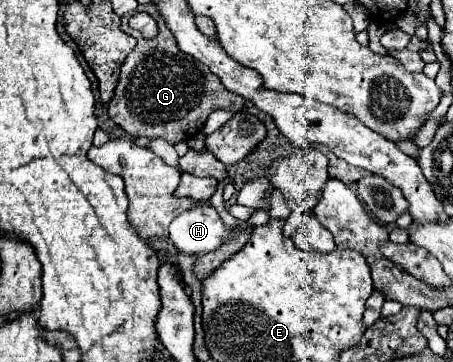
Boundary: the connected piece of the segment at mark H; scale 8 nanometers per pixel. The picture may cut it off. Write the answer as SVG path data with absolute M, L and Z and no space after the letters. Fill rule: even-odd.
M201 201L171 221L169 237L173 245L189 255L205 255L221 247L231 229L225 227L217 209L209 201Z

